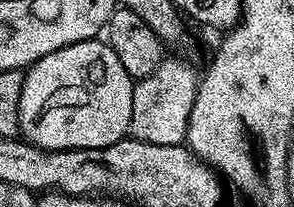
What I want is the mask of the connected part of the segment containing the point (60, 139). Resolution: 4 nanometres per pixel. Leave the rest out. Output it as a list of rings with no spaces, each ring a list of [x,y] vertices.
[[[102,40],[60,48],[25,71],[20,92],[21,137],[41,150],[108,148],[130,132],[135,79],[124,72],[120,56]]]

